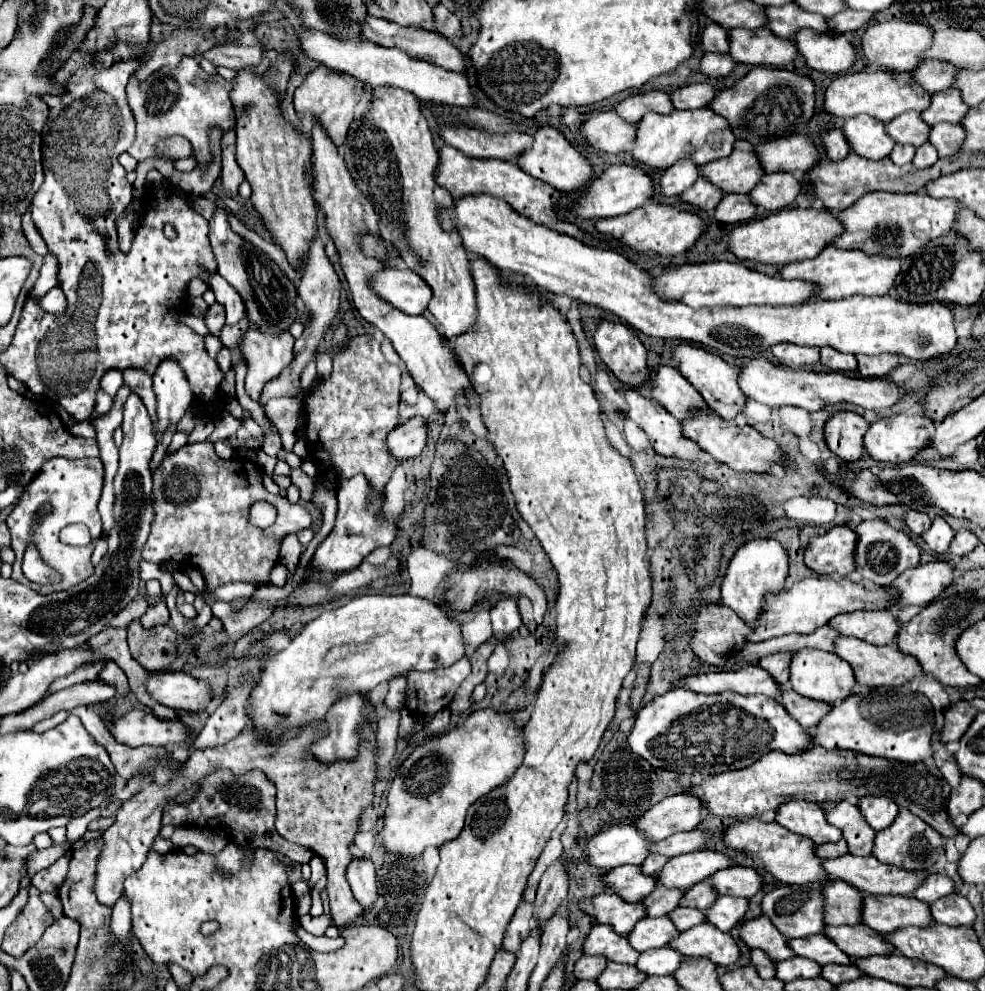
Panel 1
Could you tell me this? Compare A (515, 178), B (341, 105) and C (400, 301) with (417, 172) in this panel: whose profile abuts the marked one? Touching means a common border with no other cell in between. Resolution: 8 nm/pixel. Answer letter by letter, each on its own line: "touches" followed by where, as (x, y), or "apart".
A: touches (437, 181)
B: touches (347, 132)
C: touches (424, 281)

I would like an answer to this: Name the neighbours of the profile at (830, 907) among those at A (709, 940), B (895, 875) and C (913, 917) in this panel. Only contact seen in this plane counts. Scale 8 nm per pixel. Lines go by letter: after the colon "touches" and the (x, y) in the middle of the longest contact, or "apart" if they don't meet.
A: apart
B: touches (847, 883)
C: touches (859, 907)

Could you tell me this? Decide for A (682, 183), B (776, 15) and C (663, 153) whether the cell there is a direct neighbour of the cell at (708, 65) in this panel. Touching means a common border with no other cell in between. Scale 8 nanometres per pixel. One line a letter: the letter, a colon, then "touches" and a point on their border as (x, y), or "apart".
A: apart
B: apart
C: apart

